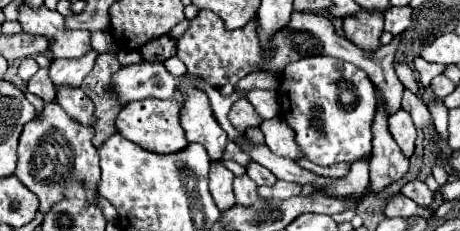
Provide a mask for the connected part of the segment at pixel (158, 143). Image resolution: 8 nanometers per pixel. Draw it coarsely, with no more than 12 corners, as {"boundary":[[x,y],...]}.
{"boundary":[[182,101],[128,103],[118,133],[160,155],[188,147]]}

